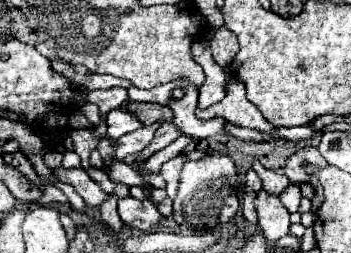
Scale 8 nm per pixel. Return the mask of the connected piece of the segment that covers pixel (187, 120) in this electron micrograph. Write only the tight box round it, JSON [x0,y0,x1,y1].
[127,78,228,138]

